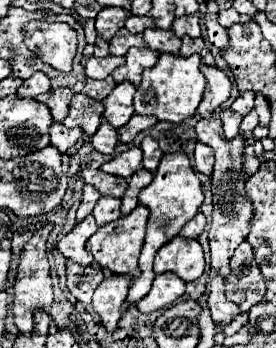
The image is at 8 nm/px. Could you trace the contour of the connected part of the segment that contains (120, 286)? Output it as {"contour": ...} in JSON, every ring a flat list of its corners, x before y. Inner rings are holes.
{"contour":[[112,275,104,279,94,291,92,305,94,311,100,316,101,324,106,327,106,331,116,329,122,317,122,307,124,307,130,283,129,276]]}

